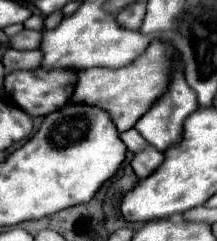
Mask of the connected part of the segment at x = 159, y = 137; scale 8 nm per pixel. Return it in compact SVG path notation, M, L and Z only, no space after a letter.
M177 72L171 78L171 88L153 104L153 108L135 124L139 134L153 144L159 152L179 144L183 136L185 118L199 108L195 92L185 82L183 74Z

